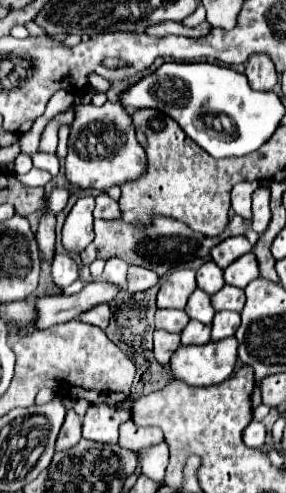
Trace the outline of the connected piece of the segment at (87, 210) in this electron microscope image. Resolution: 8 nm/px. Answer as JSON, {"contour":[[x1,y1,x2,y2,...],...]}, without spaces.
{"contour":[[84,196,84,198,78,198,70,214,66,216,66,222,62,228,62,246,68,252,78,254,94,240,92,210,94,210,94,198]]}

